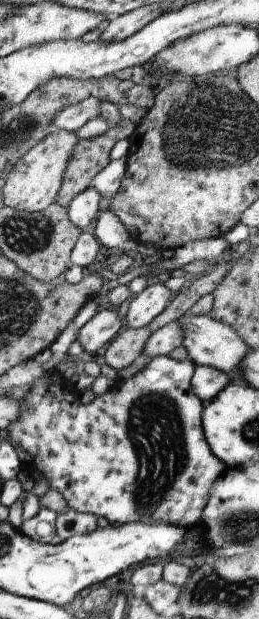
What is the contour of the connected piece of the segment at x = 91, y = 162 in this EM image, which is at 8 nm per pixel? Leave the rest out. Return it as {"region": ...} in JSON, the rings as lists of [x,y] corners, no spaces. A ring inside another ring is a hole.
{"region":[[[126,121],[125,124],[118,123],[117,125],[107,126],[107,130],[101,133],[98,137],[93,139],[81,139],[78,144],[73,148],[72,156],[69,158],[68,166],[66,167],[64,178],[61,182],[61,187],[56,197],[56,204],[59,204],[62,208],[68,209],[71,202],[87,188],[90,188],[97,177],[97,174],[109,164],[111,161],[110,153],[115,147],[117,142],[122,139],[129,140],[133,135],[137,123]]]}

